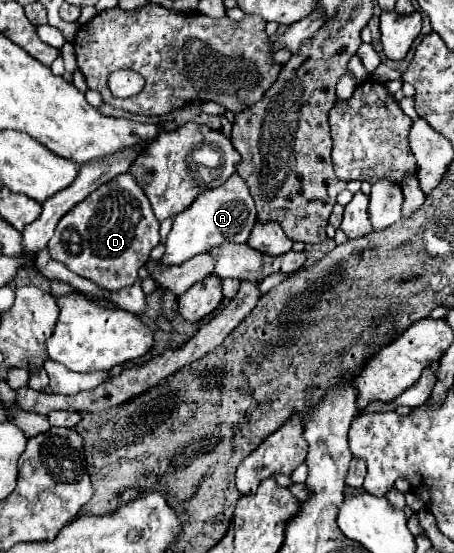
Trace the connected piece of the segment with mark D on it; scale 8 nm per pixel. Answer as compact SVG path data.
M125 173L101 185L81 205L75 205L59 221L47 249L55 261L103 289L123 289L137 281L137 271L147 263L151 249L157 245L159 221L135 177Z

